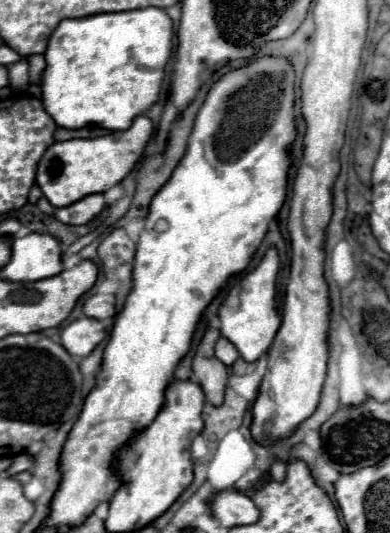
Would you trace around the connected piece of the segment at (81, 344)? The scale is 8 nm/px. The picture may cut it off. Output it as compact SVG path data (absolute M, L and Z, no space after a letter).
M83 316L79 320L73 320L67 328L63 328L61 344L71 356L85 358L105 340L105 336L107 330L101 320Z

